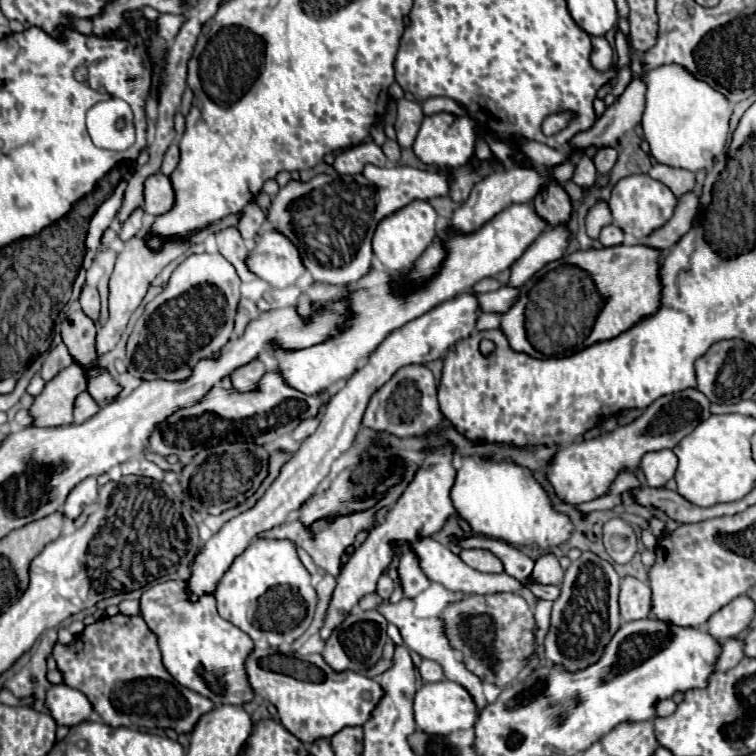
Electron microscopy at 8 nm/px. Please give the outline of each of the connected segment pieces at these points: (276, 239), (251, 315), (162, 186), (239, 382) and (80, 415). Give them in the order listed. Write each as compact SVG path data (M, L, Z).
M267 230L259 236L245 262L255 276L273 288L287 288L305 272L297 248L275 230Z
M241 298L241 300L239 300L239 306L237 306L237 316L235 316L235 334L241 336L243 330L245 330L245 326L247 326L251 320L255 320L259 314L261 314L261 312L259 312L259 308L255 306L253 300Z
M153 174L145 180L145 204L143 210L151 216L165 214L173 208L175 196L171 182L165 174Z
M253 360L251 364L235 370L231 374L231 382L233 382L233 388L237 392L251 392L251 390L257 390L257 382L261 380L261 376L265 376L265 366L261 360Z
M83 392L77 396L75 400L75 424L81 424L85 420L89 420L93 414L99 412L99 404L91 398L89 392Z

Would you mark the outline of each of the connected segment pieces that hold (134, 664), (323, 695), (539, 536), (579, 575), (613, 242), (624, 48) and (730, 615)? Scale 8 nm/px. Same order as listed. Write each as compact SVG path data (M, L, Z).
M117 614L97 620L73 640L71 646L55 646L53 658L63 672L63 682L81 690L93 704L93 710L109 726L173 728L177 734L191 734L193 726L215 704L177 684L161 662L157 636L143 618Z
M255 648L245 660L245 674L255 696L271 702L279 712L281 724L303 744L313 744L319 738L329 740L333 738L333 734L337 734L347 726L363 726L383 696L381 686L373 678L361 676L357 672L335 672L331 666L325 664L325 674L323 674L321 660L305 662L303 680L291 674L285 674L281 670L275 672L269 666L269 660L273 654L275 650L271 648L265 648L265 650Z
M465 458L451 488L451 500L457 516L469 522L471 530L483 536L493 536L509 544L539 544L541 548L557 546L571 536L571 522L565 514L551 508L549 496L533 480L531 470L515 464L489 462L485 466L475 464L473 458Z
M583 552L571 566L565 570L561 582L561 594L553 602L549 632L543 640L545 658L555 666L563 666L565 670L585 670L601 658L609 638L619 630L621 616L617 608L619 582L613 564L601 560L591 552Z
M615 224L603 226L603 228L601 228L599 242L601 242L605 248L609 248L609 246L619 246L619 244L623 244L623 230L617 228Z
M618 30L615 36L615 51L618 55L615 65L617 66L618 70L620 70L630 61L628 43L621 30Z
M747 596L735 598L727 606L723 606L717 614L713 614L707 620L705 628L717 640L733 638L747 628L747 624L751 622L751 616L753 616L753 608L755 606Z

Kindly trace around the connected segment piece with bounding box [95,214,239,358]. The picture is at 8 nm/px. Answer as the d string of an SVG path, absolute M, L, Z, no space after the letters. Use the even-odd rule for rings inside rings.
M237 214L227 216L227 218L223 218L223 220L207 226L205 230L197 232L189 242L173 242L173 240L171 240L171 242L165 242L165 246L161 248L161 252L151 252L151 250L145 246L145 236L143 236L143 238L137 236L137 238L131 238L129 242L125 242L125 250L119 254L117 264L115 264L115 270L113 270L111 280L109 280L109 320L107 320L105 326L101 326L101 328L97 330L97 340L95 340L97 358L101 358L105 352L109 352L109 350L115 348L115 344L119 342L119 338L123 336L123 332L125 332L125 328L127 328L127 322L129 322L131 314L137 310L137 306L141 304L143 296L147 294L147 290L149 290L149 286L151 286L151 280L153 280L171 260L175 260L177 256L181 256L183 252L187 252L187 248L189 248L191 244L203 242L209 232L217 232L217 230L221 230L221 228L227 228L227 226L237 224L237 218L239 218Z

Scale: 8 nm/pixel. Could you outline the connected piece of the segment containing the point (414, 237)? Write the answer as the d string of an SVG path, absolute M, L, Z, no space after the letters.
M413 200L405 208L397 210L395 214L391 214L379 222L375 236L373 236L375 258L391 272L399 272L399 270L409 268L437 236L435 222L437 222L435 208L425 200Z

